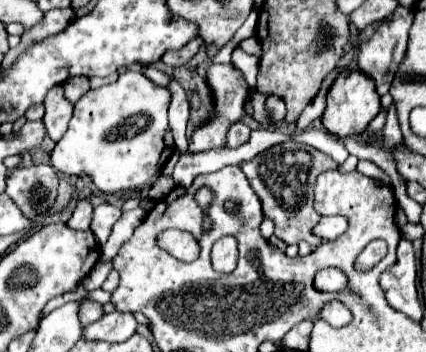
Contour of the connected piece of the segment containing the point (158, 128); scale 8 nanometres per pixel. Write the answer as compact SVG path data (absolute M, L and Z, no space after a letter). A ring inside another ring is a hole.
M124 71L116 83L104 85L102 89L92 89L74 103L74 115L70 119L68 131L52 149L52 167L68 175L90 175L94 185L104 193L116 193L120 189L136 189L150 183L164 163L174 153L174 137L168 123L168 105L172 93L168 87L152 83L142 71Z

